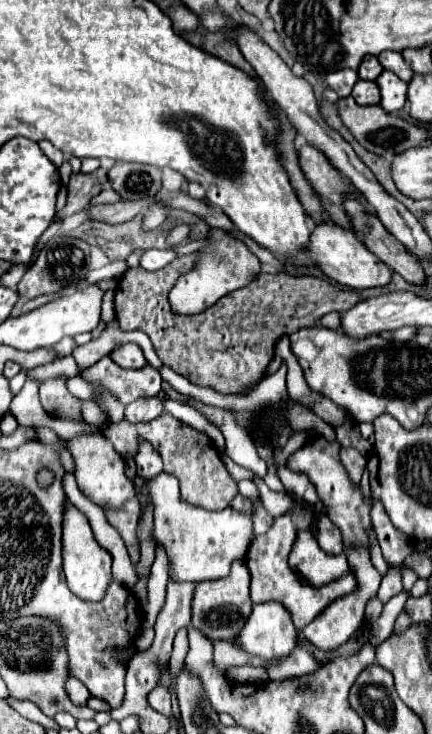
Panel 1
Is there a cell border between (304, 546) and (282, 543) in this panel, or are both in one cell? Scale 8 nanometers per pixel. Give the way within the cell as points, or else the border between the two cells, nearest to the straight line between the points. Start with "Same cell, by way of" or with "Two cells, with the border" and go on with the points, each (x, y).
Two cells, with the border (312, 531), (299, 533), (288, 559), (291, 569), (303, 581), (312, 585)

